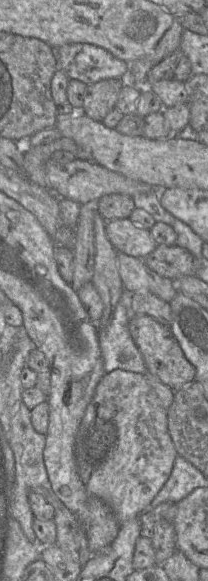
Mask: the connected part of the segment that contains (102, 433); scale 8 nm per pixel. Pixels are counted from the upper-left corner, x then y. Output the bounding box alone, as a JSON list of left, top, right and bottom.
[74,369,178,524]

